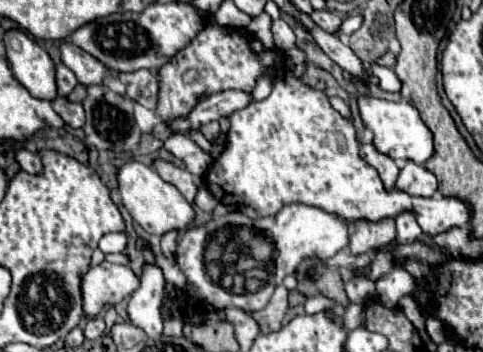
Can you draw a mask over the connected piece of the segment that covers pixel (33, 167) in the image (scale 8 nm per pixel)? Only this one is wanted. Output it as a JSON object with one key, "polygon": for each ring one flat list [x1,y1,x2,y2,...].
{"polygon":[[27,149,17,151,17,161,19,161,19,165,23,167,23,171,27,171,27,173,31,173,31,175,41,175,41,173,43,173,43,163,41,163,41,159,39,159,37,155,29,153]]}

